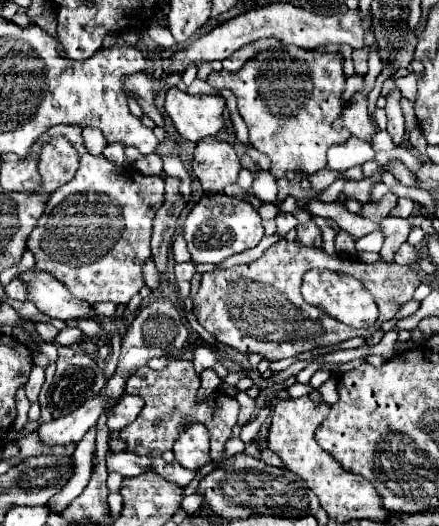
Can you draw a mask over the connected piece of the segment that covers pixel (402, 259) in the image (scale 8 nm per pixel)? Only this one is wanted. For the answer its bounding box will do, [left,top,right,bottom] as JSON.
[394,243,418,265]

